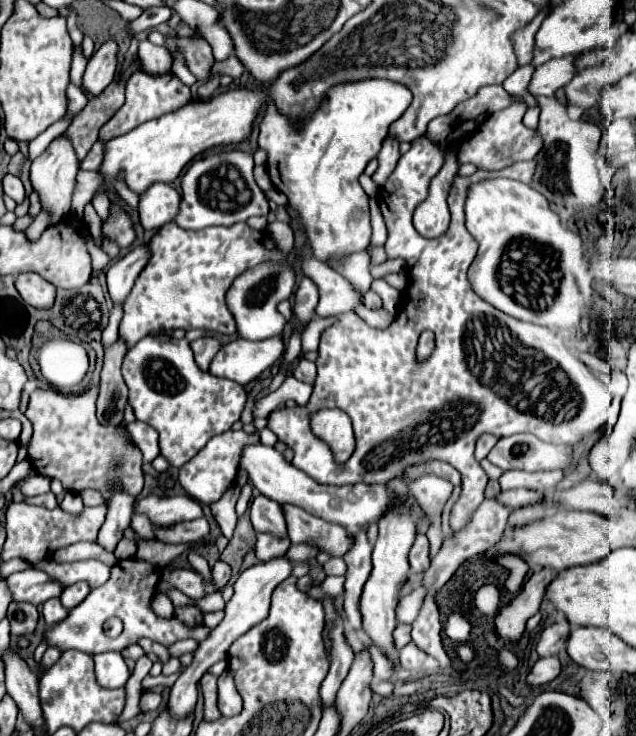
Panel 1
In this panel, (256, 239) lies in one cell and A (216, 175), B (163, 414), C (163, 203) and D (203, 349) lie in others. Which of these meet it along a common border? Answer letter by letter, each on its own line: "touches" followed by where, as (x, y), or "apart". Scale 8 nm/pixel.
A: touches (208, 226)
B: touches (147, 335)
C: touches (166, 224)
D: touches (216, 335)

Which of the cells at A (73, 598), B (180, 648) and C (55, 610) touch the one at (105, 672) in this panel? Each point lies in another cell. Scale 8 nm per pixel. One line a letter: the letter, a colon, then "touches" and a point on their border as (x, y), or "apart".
A: apart
B: apart
C: apart

